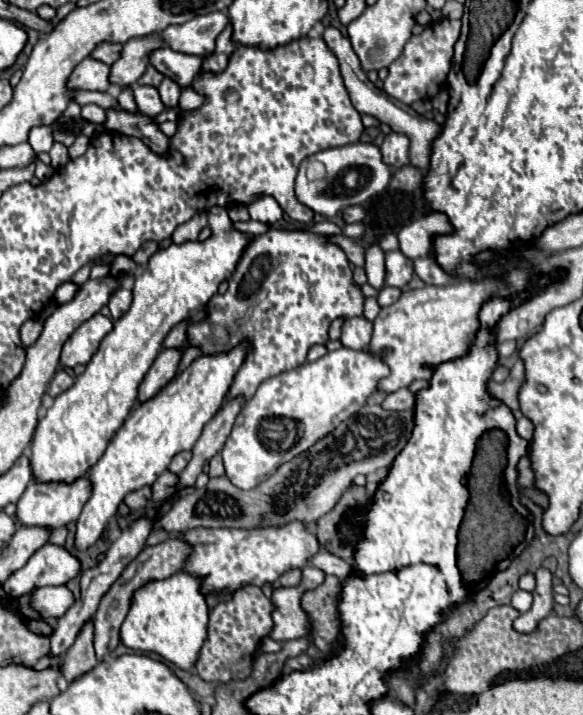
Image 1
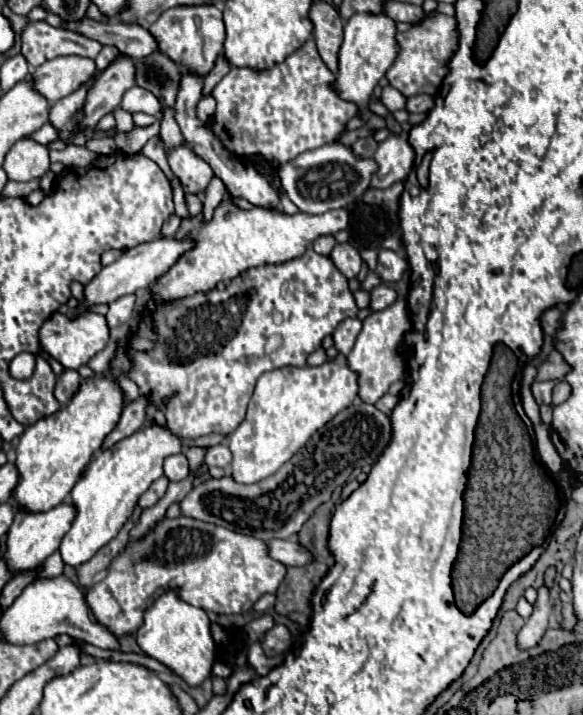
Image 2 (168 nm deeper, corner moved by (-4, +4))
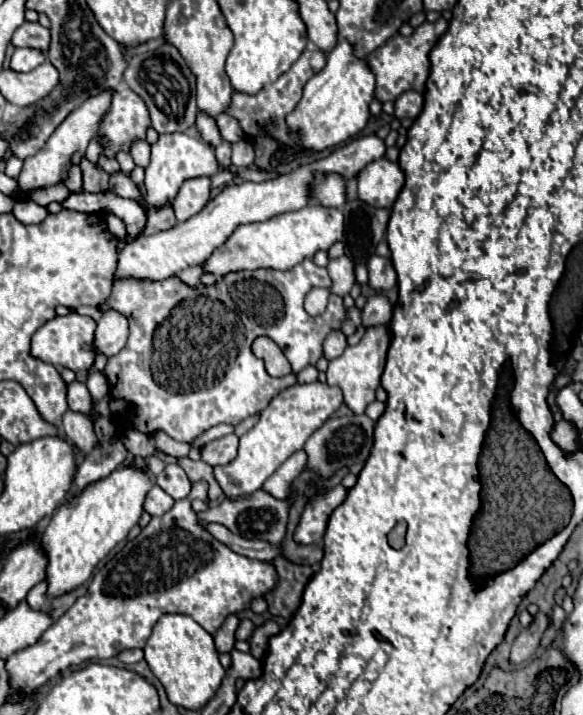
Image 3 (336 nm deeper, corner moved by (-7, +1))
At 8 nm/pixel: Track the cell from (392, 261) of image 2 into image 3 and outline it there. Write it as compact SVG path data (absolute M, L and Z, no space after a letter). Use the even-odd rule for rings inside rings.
M371 255L367 261L369 269L369 287L375 291L389 291L395 287L395 269L391 261L379 255Z

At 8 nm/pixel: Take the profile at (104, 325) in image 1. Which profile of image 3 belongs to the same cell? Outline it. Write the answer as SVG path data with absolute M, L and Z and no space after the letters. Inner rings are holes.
M67 313L65 317L53 317L47 321L31 339L31 355L39 361L67 367L71 371L87 371L95 359L95 351L89 349L95 333L95 321L91 317L83 317L79 313Z

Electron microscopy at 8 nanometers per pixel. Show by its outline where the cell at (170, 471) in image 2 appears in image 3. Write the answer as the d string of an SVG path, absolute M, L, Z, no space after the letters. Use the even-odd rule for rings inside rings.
M169 463L169 465L165 467L165 471L157 477L157 485L159 485L165 493L169 493L175 501L185 499L185 497L189 495L189 491L191 491L191 481L189 481L189 477L187 477L185 471L183 471L179 465L175 465L175 463Z

